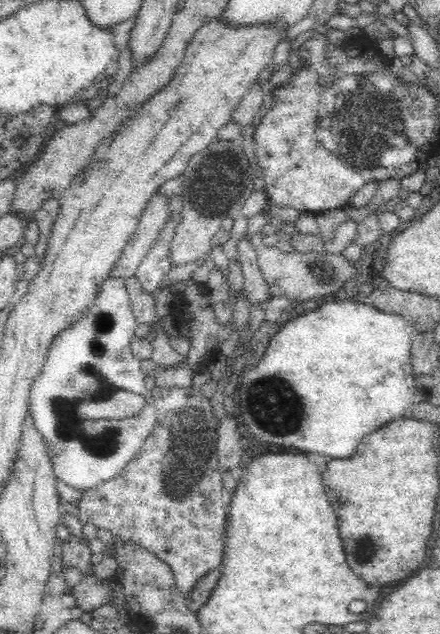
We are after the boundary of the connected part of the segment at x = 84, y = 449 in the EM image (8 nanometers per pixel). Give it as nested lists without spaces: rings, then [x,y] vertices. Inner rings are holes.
[[[112,270],[106,274],[106,277],[97,285],[94,298],[85,307],[85,310],[53,337],[45,360],[40,366],[41,370],[30,384],[31,412],[37,430],[47,441],[47,450],[52,458],[54,473],[59,481],[80,490],[96,488],[102,482],[115,478],[123,466],[134,457],[134,454],[141,450],[145,439],[156,426],[153,399],[143,381],[147,373],[139,368],[140,360],[132,351],[138,323],[135,321],[135,315],[130,305],[126,279],[121,275],[116,275]],[[117,390],[127,390],[142,398],[142,405],[137,410],[137,414],[97,422],[81,422],[75,418],[73,410],[81,402],[101,400],[103,396],[113,394]]]

